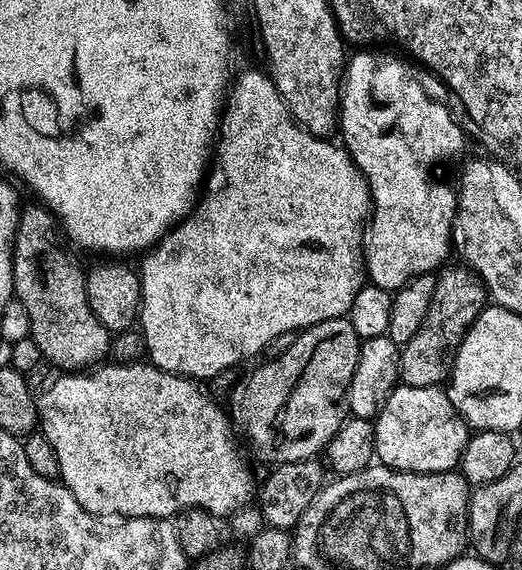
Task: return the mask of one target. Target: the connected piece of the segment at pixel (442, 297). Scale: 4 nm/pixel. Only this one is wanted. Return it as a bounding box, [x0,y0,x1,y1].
[399,269,489,388]

